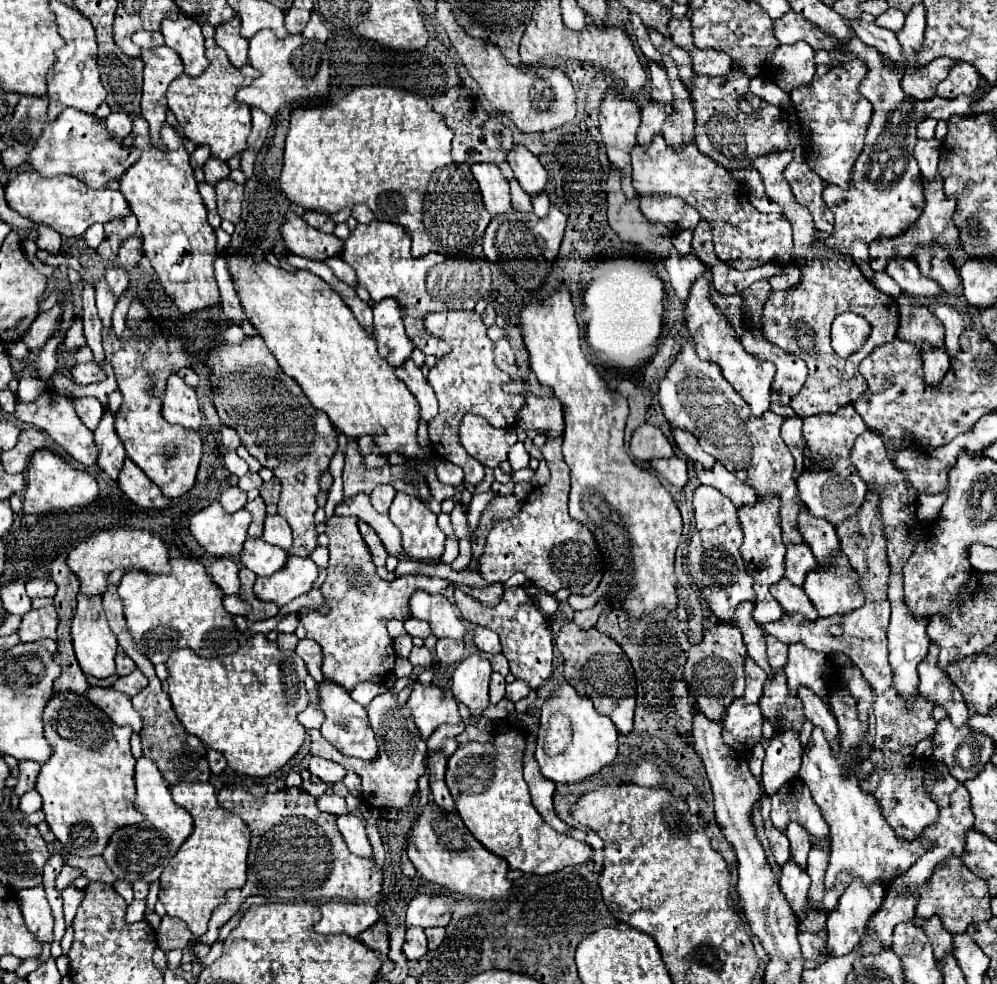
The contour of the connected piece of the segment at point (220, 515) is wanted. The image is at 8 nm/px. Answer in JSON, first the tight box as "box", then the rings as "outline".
{"box":[190,501,250,557],"outline":[[[212,501],[190,519],[190,533],[210,555],[234,557],[242,551],[250,519],[246,509],[228,515],[218,501]]]}

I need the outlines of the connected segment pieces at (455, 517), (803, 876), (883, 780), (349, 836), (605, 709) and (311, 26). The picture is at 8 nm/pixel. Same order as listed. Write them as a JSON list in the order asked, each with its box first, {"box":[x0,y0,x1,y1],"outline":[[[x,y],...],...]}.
[{"box":[450,503,470,539],"outline":[[[456,503],[454,511],[450,513],[452,517],[452,529],[454,529],[454,535],[458,539],[464,539],[468,533],[470,533],[470,527],[468,527],[468,519],[466,519],[466,513],[462,511],[462,505]]]},{"box":[780,859,810,919],"outline":[[[788,859],[788,863],[782,867],[780,889],[786,895],[786,901],[790,903],[792,911],[800,919],[804,919],[804,905],[808,903],[808,887],[810,887],[808,873],[800,869],[792,859]]]},{"box":[862,749,938,841],"outline":[[[876,749],[870,757],[876,763],[876,771],[864,781],[862,787],[878,799],[878,803],[882,807],[882,815],[884,815],[886,823],[896,831],[896,835],[900,835],[902,839],[908,839],[908,841],[916,839],[928,825],[936,823],[936,819],[938,819],[938,807],[924,789],[922,765],[910,755],[900,755],[900,753],[892,753],[892,751]]]},{"box":[336,815,374,859],"outline":[[[340,815],[340,817],[336,817],[336,821],[338,821],[338,829],[340,829],[348,849],[354,855],[364,857],[364,859],[374,857],[374,851],[372,851],[372,845],[368,841],[368,835],[366,835],[362,819],[358,819],[354,815]]]},{"box":[556,621,636,733],"outline":[[[574,621],[562,625],[556,635],[556,647],[564,657],[564,677],[566,681],[584,697],[594,703],[594,709],[606,717],[610,717],[620,733],[632,731],[634,703],[636,703],[636,681],[630,659],[622,651],[622,647],[600,633],[598,629],[580,629]]]},{"box":[302,11,328,41],"outline":[[[312,11],[312,17],[310,17],[302,35],[308,37],[308,39],[316,39],[316,41],[326,41],[328,39],[328,29],[324,27],[318,11]]]}]

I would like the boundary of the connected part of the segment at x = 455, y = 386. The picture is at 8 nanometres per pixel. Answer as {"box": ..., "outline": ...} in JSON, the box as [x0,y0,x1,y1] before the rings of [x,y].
{"box":[424,311,524,485],"outline":[[[442,311],[430,313],[424,319],[426,331],[444,339],[452,351],[446,357],[440,357],[436,365],[428,373],[428,383],[434,389],[440,411],[428,423],[428,433],[432,441],[432,449],[442,459],[464,469],[464,479],[472,485],[478,485],[484,479],[484,467],[476,459],[472,459],[466,449],[462,449],[458,441],[458,427],[466,413],[474,413],[484,417],[492,427],[514,427],[516,413],[524,405],[522,395],[508,395],[502,391],[502,385],[508,383],[508,375],[500,371],[494,363],[494,343],[486,335],[486,325],[482,323],[476,311]]]}

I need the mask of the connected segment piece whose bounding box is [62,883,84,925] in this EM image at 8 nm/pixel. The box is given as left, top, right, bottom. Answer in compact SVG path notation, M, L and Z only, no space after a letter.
M72 883L62 891L62 901L64 901L64 917L66 917L66 923L70 925L74 915L76 915L76 909L78 905L82 903L84 899L84 893L80 889L76 889Z

